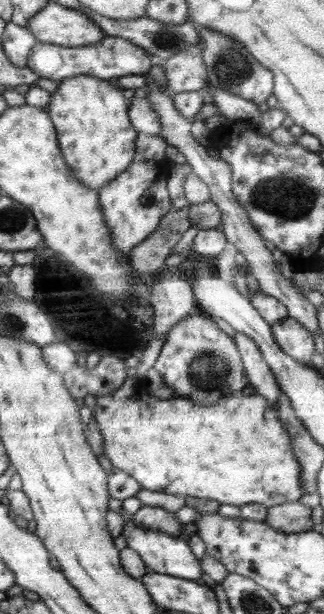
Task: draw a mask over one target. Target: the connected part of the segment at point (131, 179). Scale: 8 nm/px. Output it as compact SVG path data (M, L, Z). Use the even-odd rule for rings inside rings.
M138 132L130 166L98 190L104 221L112 231L117 251L131 253L138 243L144 242L156 230L164 215L173 210L167 191L171 168L165 157L166 147L168 143L160 135Z

